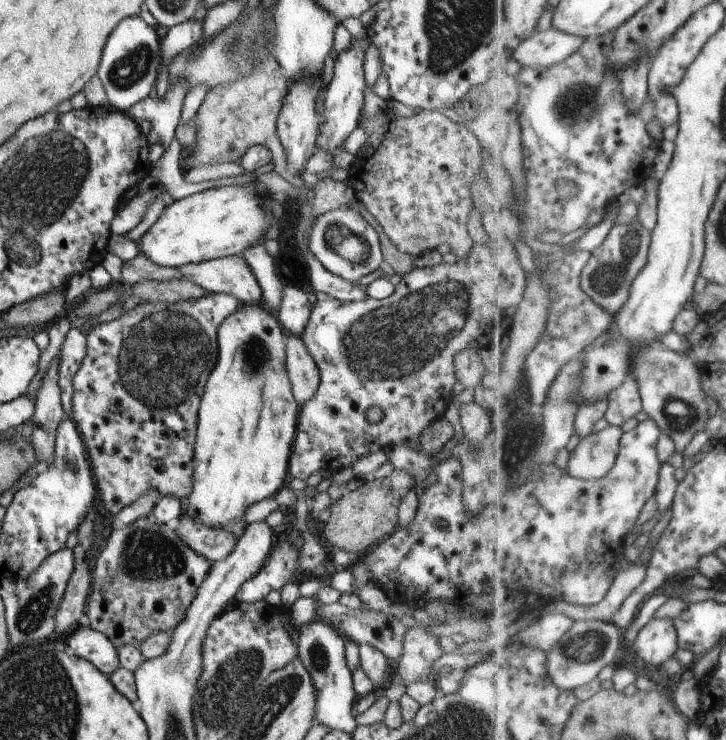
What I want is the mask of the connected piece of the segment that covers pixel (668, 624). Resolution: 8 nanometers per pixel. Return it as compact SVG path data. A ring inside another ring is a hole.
M653 618L639 632L634 652L647 667L656 669L667 660L671 660L678 649L678 634L674 619Z

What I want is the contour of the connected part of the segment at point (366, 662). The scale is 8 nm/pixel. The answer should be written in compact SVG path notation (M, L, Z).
M369 644L358 645L361 670L371 681L373 691L382 693L383 689L392 680L393 667L384 654L371 648Z

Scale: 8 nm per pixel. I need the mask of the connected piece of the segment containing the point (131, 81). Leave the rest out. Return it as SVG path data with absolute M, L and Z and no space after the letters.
M139 16L121 20L107 36L101 50L97 78L105 90L109 107L125 113L129 106L149 94L161 64L160 44L154 27L147 25Z

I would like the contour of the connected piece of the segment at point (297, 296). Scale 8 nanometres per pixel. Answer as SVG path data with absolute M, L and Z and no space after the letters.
M282 286L279 310L275 313L281 328L300 336L311 314L311 305L303 291L295 286Z

